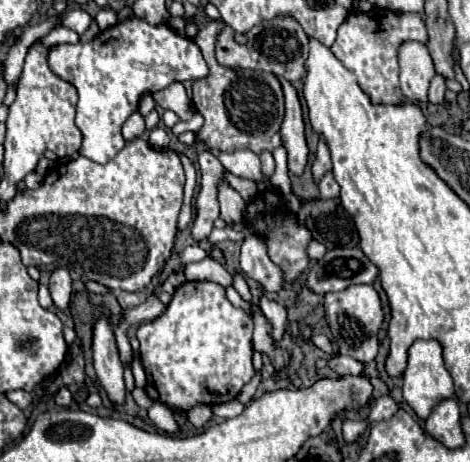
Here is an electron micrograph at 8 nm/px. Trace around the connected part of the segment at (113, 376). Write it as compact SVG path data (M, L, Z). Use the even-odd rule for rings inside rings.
M99 318L93 330L93 364L107 398L115 404L125 404L125 382L123 364L119 360L119 350L115 346L113 328L107 318Z

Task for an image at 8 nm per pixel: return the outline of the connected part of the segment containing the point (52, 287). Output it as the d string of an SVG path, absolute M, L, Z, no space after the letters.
M57 268L53 270L49 278L49 292L53 298L53 306L57 310L65 310L71 300L71 276L67 268Z

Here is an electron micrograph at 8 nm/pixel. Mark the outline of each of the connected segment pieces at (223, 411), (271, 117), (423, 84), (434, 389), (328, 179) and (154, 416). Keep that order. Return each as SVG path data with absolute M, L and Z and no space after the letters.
M231 400L231 402L225 402L225 404L219 404L213 408L215 416L221 416L221 418L235 418L243 412L243 404L239 400Z
M209 22L197 36L195 44L199 46L203 58L207 60L209 74L193 82L193 104L195 110L205 118L201 130L195 134L199 144L205 144L207 150L235 152L235 150L251 150L261 154L265 150L273 152L281 146L279 126L283 122L283 88L277 76L269 72L257 70L233 70L219 66L215 60L215 38L221 30L221 22Z
M409 40L399 46L401 90L409 102L427 102L429 80L435 76L427 44Z
M417 340L409 348L407 370L403 374L403 398L413 408L413 412L423 420L431 414L431 408L435 408L435 404L453 398L453 380L443 364L441 346L437 340Z
M327 172L323 176L323 180L319 182L319 190L321 190L321 198L325 198L325 200L339 196L339 184L335 182L335 178L333 178L331 172Z
M155 402L155 404L147 410L147 414L149 414L149 420L151 420L159 430L163 430L163 432L167 432L167 434L179 434L179 424L177 424L177 420L175 420L175 416L173 416L173 410L171 410L169 406Z

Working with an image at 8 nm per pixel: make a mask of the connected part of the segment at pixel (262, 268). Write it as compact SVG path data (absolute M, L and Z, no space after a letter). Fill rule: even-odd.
M247 236L243 240L239 270L245 276L257 280L267 292L281 290L285 286L283 270L267 256L267 242L263 236Z

